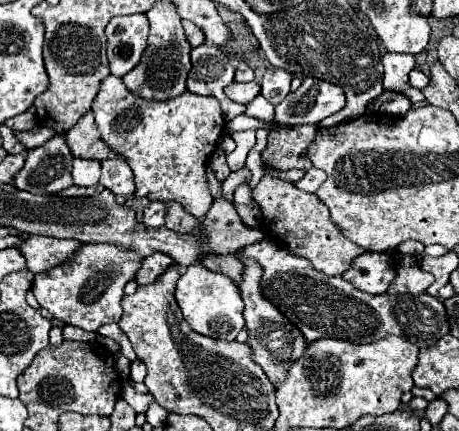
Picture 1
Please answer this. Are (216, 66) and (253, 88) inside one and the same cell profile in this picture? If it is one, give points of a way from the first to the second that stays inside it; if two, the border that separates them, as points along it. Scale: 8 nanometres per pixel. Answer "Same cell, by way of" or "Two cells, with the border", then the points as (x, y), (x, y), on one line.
Two cells, with the border (235, 81), (228, 84), (224, 88), (224, 92), (230, 100), (246, 105)

